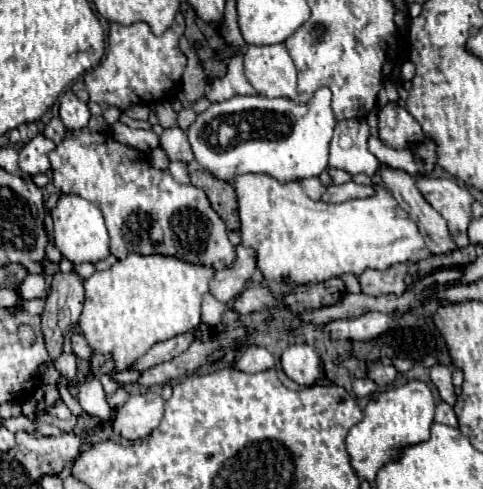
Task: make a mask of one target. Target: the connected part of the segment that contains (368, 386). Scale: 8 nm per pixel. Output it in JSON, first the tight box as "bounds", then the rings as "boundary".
{"bounds":[352,378,376,398],"boundary":[[[360,378],[360,380],[354,380],[354,382],[352,382],[352,392],[354,392],[358,398],[368,396],[368,394],[372,394],[374,390],[376,390],[376,384],[374,384],[372,380],[368,380],[368,378]]]}

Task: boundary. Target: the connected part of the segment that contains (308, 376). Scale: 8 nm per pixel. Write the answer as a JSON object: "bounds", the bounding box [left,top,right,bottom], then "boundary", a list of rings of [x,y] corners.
{"bounds":[280,344,320,386],"boundary":[[[308,344],[288,346],[280,364],[284,374],[300,386],[312,386],[320,378],[320,358]]]}

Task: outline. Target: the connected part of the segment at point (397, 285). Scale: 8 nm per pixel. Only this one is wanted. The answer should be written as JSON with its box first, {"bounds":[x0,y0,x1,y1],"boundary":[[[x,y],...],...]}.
{"bounds":[358,264,406,296],"boundary":[[[394,264],[388,270],[366,270],[358,276],[360,288],[364,294],[380,296],[380,294],[402,294],[406,290],[404,284],[406,276],[406,264]]]}

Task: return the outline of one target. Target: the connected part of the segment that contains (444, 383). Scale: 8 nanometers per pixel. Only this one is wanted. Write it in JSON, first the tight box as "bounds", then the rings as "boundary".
{"bounds":[430,364,456,406],"boundary":[[[436,364],[430,368],[430,378],[432,382],[436,384],[438,392],[440,392],[440,398],[454,406],[456,404],[456,394],[454,394],[454,386],[452,386],[452,368],[442,364]]]}

